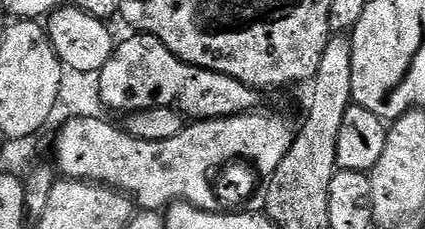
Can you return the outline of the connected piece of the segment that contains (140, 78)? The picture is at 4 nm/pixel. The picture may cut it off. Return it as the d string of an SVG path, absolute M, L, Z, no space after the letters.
M138 32L130 35L118 43L115 53L110 60L99 70L100 76L100 99L108 111L120 110L123 116L136 114L142 110L153 108L173 108L180 114L191 120L206 120L209 118L232 118L238 114L250 114L256 109L255 106L261 97L258 89L247 86L241 80L233 80L233 76L225 76L221 72L203 70L200 66L189 64L181 60L161 40L157 40L148 34Z

